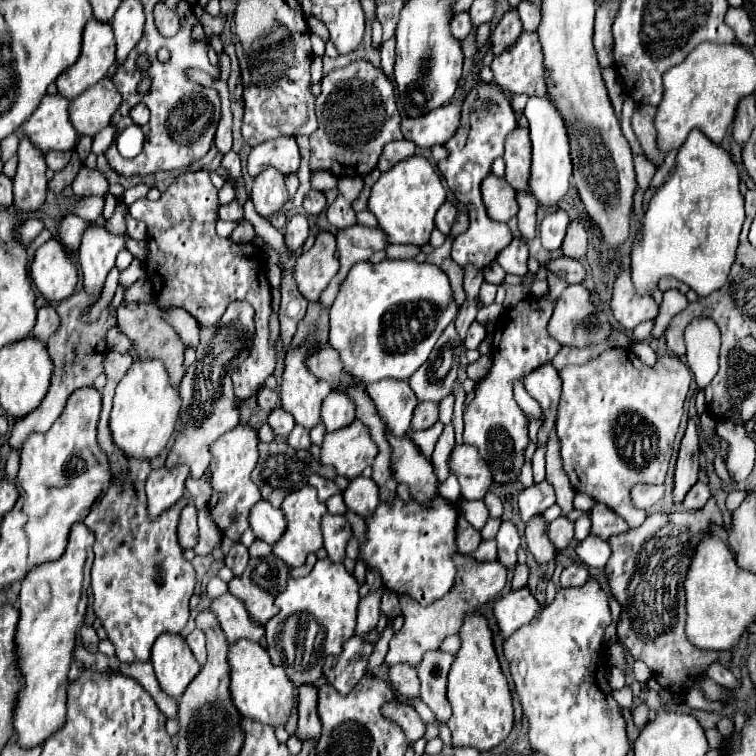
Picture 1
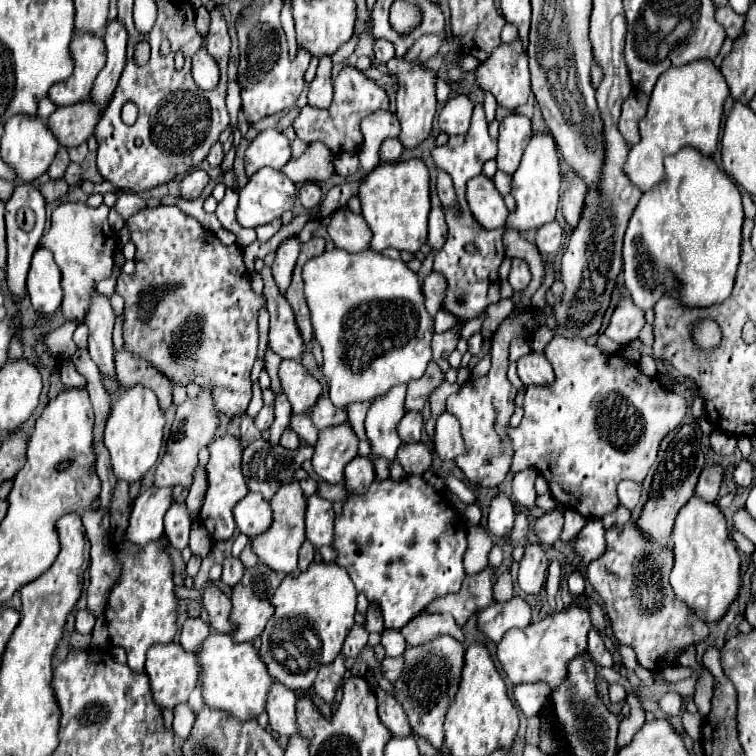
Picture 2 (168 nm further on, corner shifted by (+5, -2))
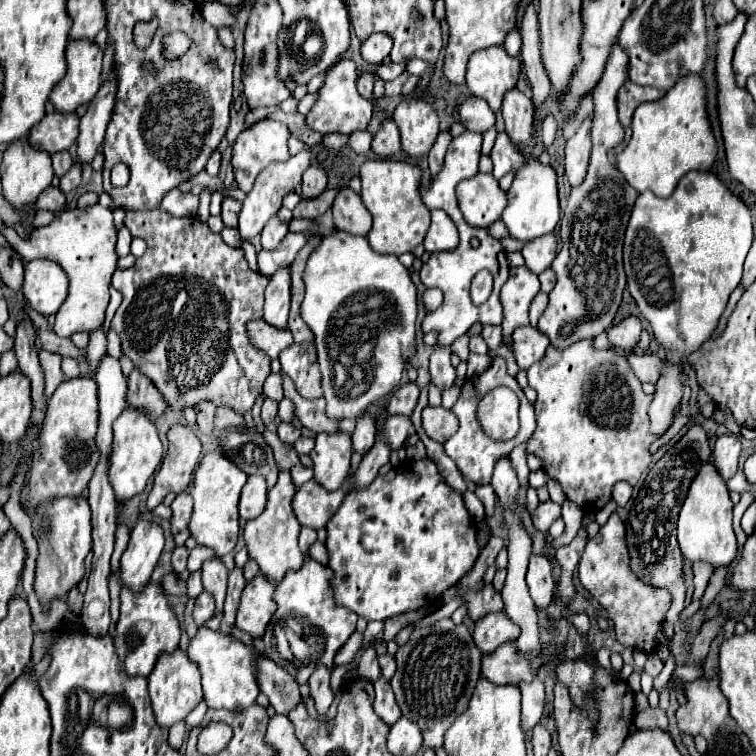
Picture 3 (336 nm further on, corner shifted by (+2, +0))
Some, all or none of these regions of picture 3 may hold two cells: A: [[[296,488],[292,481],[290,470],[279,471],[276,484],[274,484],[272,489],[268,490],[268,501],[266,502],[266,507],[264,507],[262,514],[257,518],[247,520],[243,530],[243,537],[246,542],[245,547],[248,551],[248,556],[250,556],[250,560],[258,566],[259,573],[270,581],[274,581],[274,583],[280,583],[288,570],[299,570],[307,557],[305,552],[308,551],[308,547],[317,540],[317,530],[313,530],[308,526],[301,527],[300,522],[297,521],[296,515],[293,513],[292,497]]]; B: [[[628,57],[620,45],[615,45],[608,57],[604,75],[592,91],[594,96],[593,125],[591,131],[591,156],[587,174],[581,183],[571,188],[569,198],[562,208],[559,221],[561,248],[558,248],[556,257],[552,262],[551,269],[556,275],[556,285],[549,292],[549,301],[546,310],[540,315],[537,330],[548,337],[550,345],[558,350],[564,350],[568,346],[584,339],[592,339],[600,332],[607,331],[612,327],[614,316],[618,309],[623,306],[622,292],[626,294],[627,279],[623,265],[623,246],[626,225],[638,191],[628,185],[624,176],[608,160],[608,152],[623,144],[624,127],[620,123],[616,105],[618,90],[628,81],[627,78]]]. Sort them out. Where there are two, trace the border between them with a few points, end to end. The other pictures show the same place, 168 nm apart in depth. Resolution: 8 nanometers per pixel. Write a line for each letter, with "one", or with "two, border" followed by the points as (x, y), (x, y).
A: two, border (301, 527), (298, 533), (298, 546), (304, 553)
B: one

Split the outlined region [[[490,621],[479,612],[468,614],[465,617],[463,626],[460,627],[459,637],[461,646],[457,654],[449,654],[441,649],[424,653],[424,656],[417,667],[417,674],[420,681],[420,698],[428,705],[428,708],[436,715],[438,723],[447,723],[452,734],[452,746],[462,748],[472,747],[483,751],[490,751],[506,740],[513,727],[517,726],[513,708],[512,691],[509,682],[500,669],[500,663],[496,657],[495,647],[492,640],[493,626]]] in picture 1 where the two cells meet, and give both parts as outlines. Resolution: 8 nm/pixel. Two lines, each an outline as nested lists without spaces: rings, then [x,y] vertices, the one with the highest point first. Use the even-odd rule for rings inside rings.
[[[479,612],[465,617],[459,630],[461,646],[447,674],[447,697],[452,711],[447,726],[452,734],[452,746],[469,746],[480,753],[498,746],[506,740],[512,728],[517,726],[512,691],[500,669],[492,640],[493,626],[488,626],[489,624],[491,622]]]
[[[441,649],[424,653],[424,656],[417,667],[417,674],[420,681],[420,698],[428,705],[428,708],[436,715],[438,723],[448,723],[452,715],[447,697],[447,674],[449,674],[455,654],[449,654]]]

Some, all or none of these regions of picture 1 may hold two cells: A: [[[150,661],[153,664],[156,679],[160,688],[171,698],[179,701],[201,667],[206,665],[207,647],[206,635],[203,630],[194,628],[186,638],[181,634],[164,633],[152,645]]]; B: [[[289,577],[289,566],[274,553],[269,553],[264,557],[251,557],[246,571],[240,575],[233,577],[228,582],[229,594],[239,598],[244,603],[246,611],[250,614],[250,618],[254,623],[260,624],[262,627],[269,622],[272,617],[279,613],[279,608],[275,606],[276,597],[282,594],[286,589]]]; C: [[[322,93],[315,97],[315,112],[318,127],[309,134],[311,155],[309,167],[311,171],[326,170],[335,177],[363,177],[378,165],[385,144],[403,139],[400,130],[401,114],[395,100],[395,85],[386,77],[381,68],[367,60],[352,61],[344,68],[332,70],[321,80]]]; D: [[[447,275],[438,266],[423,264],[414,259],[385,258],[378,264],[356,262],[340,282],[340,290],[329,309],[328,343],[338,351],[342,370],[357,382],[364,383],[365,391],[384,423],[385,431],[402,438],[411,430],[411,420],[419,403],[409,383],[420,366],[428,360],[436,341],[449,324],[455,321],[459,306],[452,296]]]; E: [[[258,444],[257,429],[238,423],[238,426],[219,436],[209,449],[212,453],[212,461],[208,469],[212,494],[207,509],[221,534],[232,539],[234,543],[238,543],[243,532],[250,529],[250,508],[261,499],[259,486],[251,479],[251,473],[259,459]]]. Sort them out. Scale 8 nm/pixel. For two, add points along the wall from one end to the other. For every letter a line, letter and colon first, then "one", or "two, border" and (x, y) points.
A: two, border (185, 638), (187, 646), (200, 667)
B: one
C: one
D: two, border (408, 381), (406, 379), (384, 377), (365, 385)
E: one

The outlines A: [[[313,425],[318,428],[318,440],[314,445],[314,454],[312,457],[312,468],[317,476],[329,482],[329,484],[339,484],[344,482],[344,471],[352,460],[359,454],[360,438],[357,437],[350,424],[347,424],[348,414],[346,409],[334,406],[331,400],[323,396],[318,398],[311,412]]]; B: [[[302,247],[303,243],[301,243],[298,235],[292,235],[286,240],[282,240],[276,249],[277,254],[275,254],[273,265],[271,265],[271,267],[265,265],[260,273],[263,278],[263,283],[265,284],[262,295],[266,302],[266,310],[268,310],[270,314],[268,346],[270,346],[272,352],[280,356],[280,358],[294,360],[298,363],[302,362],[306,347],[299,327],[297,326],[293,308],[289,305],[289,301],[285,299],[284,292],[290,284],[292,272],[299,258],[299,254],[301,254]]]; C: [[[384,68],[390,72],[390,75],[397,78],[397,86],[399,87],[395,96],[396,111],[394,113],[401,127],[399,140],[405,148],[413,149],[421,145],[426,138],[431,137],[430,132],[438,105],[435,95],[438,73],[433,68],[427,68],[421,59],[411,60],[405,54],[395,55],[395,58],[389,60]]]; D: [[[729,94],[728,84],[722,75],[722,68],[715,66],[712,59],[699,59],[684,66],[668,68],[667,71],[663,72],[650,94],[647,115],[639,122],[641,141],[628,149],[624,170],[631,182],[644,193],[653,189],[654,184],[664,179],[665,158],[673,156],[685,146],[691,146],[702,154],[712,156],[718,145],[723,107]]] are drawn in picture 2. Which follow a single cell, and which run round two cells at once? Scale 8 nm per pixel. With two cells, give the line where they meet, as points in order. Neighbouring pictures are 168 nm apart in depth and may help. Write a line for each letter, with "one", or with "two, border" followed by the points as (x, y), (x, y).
A: two, border (345, 423), (324, 427), (318, 431)
B: two, border (271, 267), (272, 278), (283, 293)
C: one
D: one

